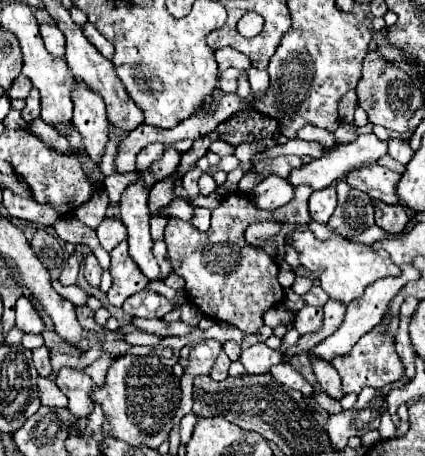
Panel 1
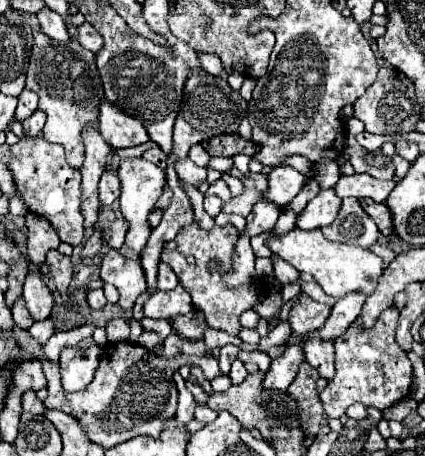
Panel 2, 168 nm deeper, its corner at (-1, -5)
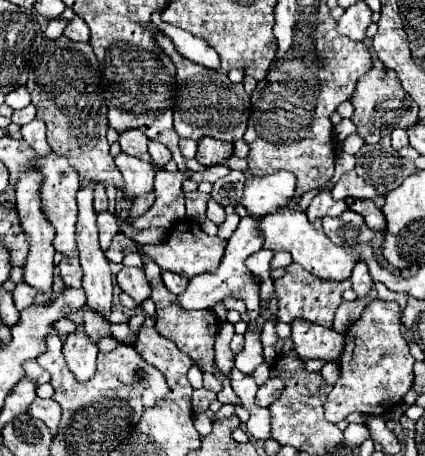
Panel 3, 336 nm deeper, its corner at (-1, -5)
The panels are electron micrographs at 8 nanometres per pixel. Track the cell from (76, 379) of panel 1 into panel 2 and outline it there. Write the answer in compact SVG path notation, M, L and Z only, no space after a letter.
M87 337L79 341L75 347L65 347L61 351L61 375L63 375L63 389L73 393L79 389L85 389L99 367L101 349L93 341L93 337Z

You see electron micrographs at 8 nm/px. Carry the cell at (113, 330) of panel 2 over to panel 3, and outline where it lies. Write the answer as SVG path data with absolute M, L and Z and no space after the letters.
M89 305L83 307L83 321L85 321L85 333L91 335L93 341L111 335L111 321L107 321L99 311L91 309Z

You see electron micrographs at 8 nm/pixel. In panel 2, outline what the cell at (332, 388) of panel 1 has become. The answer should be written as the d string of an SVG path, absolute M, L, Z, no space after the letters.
M311 331L307 335L303 335L303 343L301 343L305 361L313 367L317 367L319 375L325 377L327 381L335 375L335 347L333 341L321 339L319 331Z

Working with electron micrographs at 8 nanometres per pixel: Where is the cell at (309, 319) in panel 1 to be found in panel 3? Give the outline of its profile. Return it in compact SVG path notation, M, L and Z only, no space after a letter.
M289 265L285 275L275 279L275 291L279 295L279 313L277 313L277 319L279 321L285 321L285 323L291 323L295 319L307 319L315 325L321 325L321 327L331 327L333 323L333 317L335 317L335 311L337 307L341 305L341 293L345 289L351 287L351 281L345 279L345 281L323 281L323 279L317 279L315 275L307 273L305 269L301 269L299 265Z

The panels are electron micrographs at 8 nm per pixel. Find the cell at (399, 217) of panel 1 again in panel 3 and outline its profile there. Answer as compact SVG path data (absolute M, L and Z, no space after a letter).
M347 197L345 199L347 207L361 213L365 217L365 223L375 229L375 231L385 231L385 217L383 217L383 211L371 201L371 199L351 199Z

